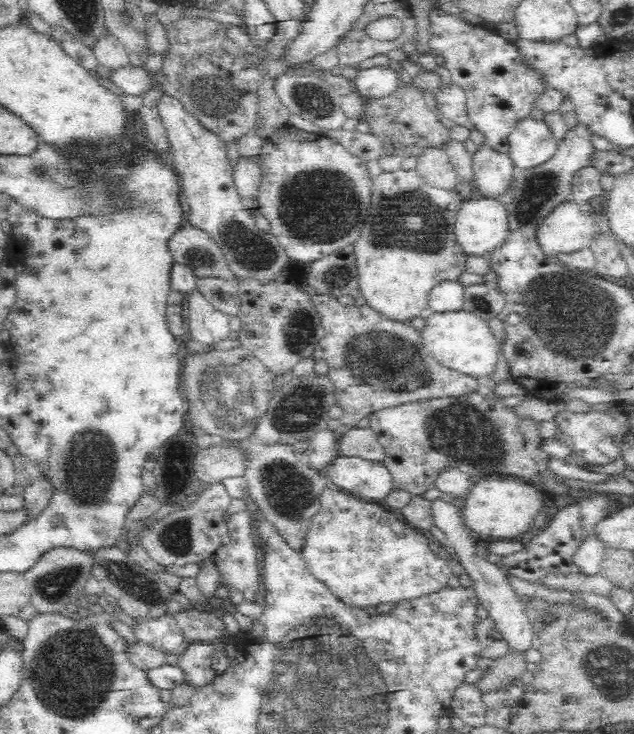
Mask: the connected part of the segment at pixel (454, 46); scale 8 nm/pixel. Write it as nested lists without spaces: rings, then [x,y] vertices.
[[[434,6],[429,12],[432,35],[429,47],[446,59],[451,82],[465,93],[465,109],[470,129],[486,137],[490,150],[501,155],[508,152],[508,136],[533,109],[534,100],[545,90],[539,78],[523,63],[514,43],[504,39],[494,28],[474,26],[460,16],[444,14]]]

